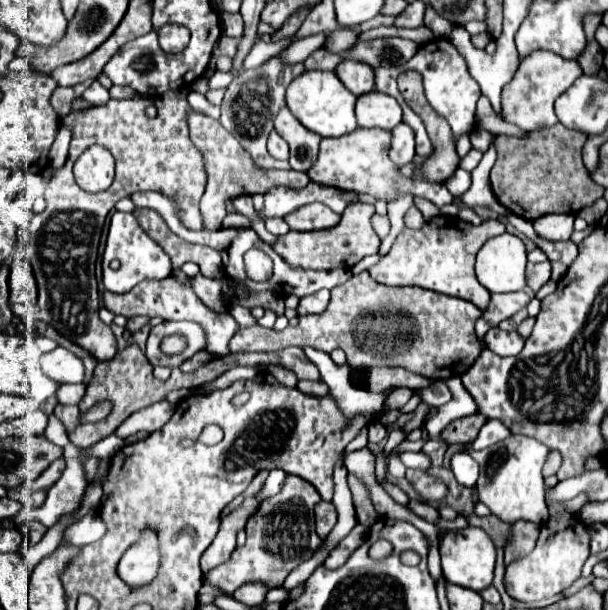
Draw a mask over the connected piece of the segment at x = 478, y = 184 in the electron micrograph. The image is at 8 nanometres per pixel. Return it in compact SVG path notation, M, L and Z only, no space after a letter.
M490 145L490 151L484 153L480 165L472 171L472 185L466 193L460 195L460 201L466 205L466 207L486 207L494 213L500 213L500 215L506 215L510 213L506 207L502 207L502 203L498 203L498 199L494 199L494 193L492 193L492 187L490 187L490 179L488 179L488 173L494 165L494 159L496 159L496 149L494 145Z

